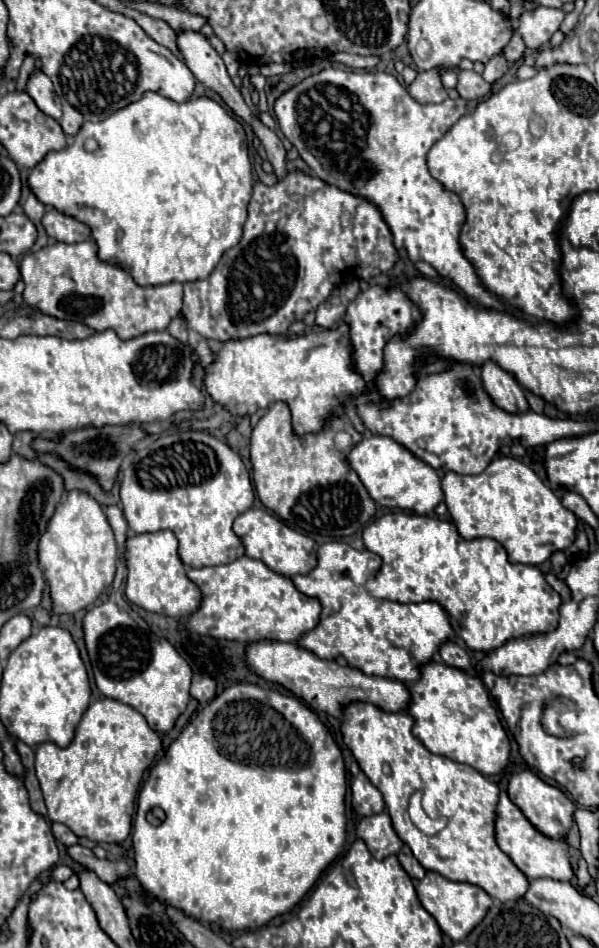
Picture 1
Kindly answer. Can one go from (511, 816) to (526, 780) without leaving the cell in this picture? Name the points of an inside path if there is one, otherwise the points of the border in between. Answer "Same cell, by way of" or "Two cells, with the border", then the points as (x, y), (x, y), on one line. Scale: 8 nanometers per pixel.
Two cells, with the border (506, 789), (510, 800), (520, 808), (522, 814), (538, 832), (554, 840), (566, 841)

